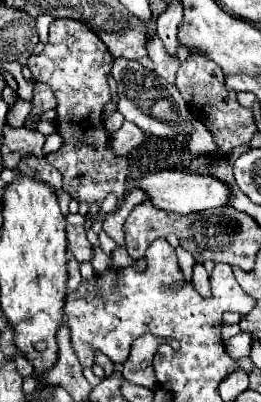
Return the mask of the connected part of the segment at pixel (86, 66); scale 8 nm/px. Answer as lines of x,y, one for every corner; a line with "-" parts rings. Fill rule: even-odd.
53,20
51,26
49,26
49,42
45,44
43,52
41,52
39,56
31,54
29,60
27,60
27,66
29,66
31,74
33,74
33,78
35,78
37,82
43,82
43,84
51,86
53,92
55,92
55,98
57,98
57,102
59,102
59,106
57,106
57,120
55,120
55,122
57,122
57,132
63,136
63,146
61,146
59,152
47,154
45,158
63,174
63,188
69,190
71,198
75,198
77,202
89,202
89,204
93,204
93,202
103,202
109,192
115,192
119,198
123,198
123,192
125,192
125,178
127,178
127,170
129,170
127,158
125,158
125,156
123,156
123,158
117,158
117,156
111,154
111,148
109,148
111,136
109,136
109,132
103,128
103,106
105,106
107,102
111,102
111,88
109,88
109,80
107,80
109,74
111,74
111,60
113,60
113,56
107,54
107,46
103,46
101,38
99,38
87,24
83,24
83,22
79,22
79,20

